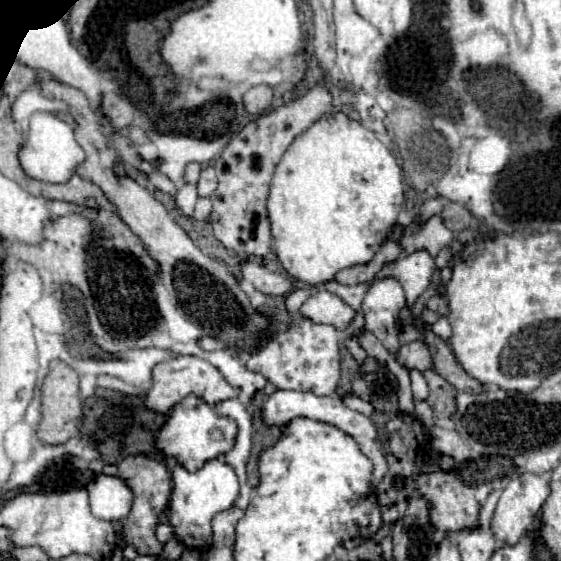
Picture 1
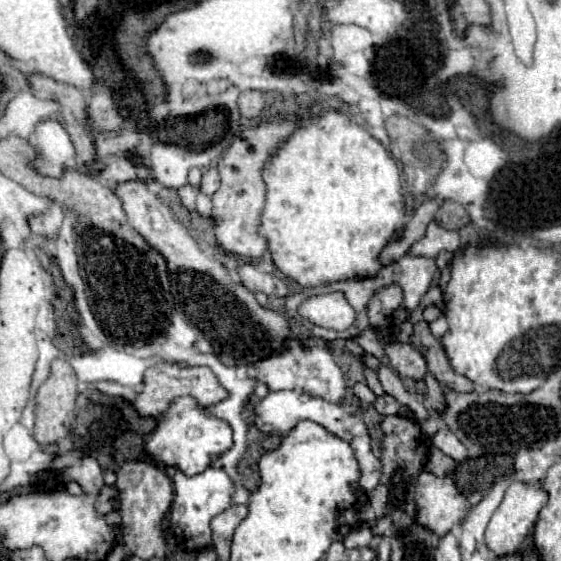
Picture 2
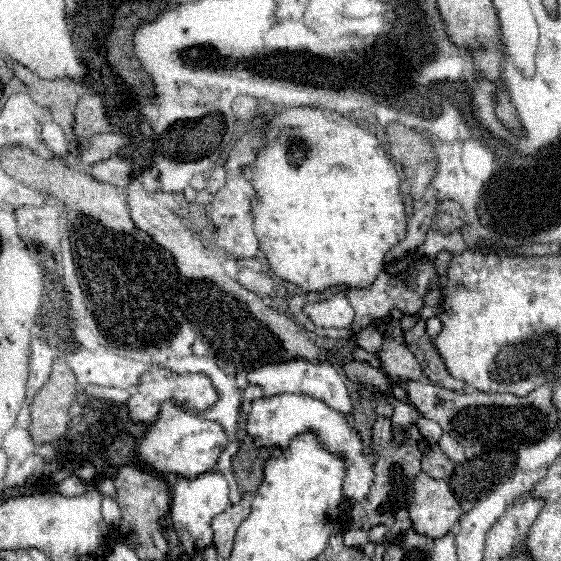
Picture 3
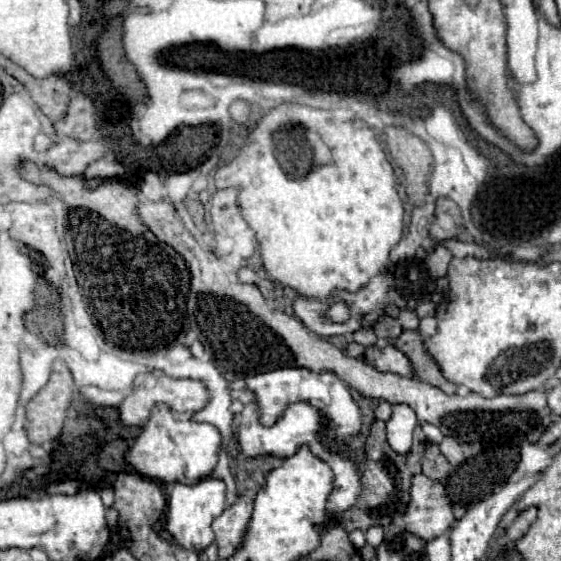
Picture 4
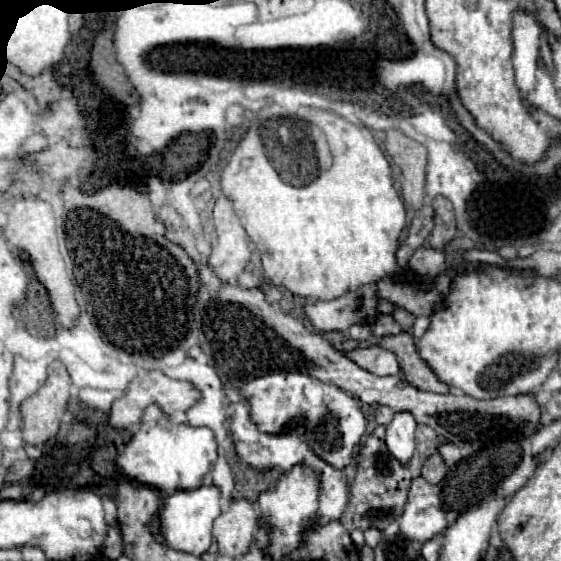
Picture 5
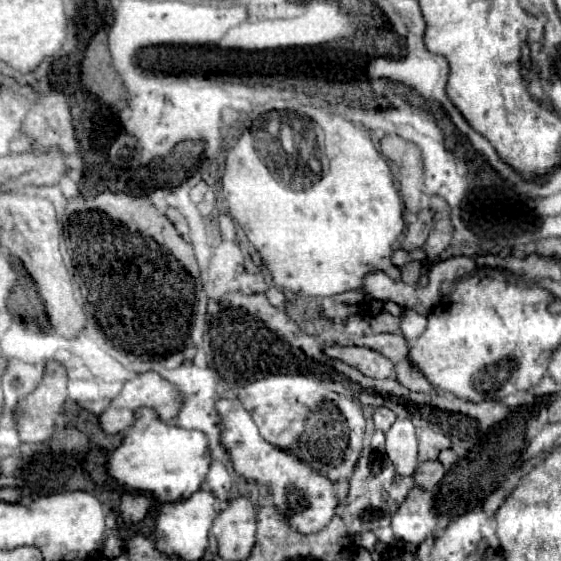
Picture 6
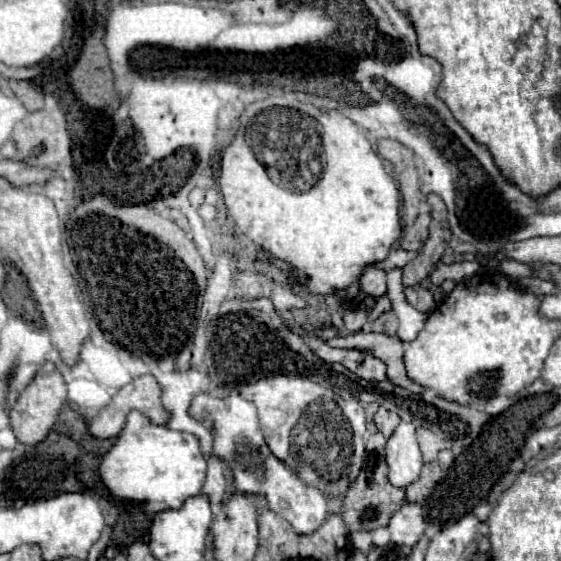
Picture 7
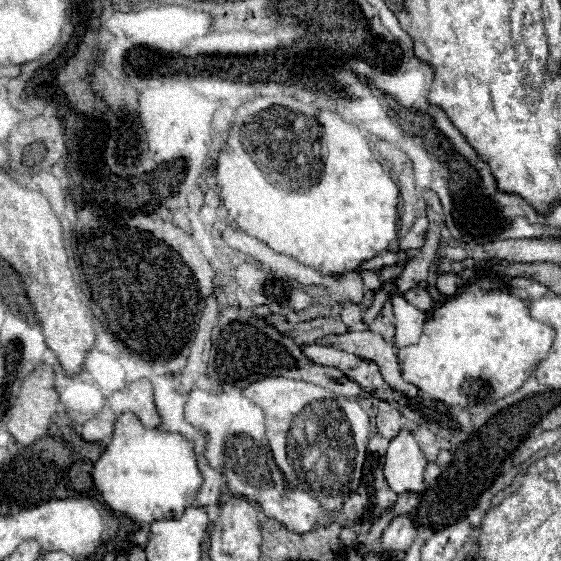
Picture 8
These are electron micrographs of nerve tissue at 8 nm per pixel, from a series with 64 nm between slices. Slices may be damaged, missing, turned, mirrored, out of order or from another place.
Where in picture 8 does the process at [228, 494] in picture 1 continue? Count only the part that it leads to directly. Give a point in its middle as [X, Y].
[174, 549]

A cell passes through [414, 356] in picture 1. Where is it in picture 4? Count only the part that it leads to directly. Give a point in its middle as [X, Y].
[389, 360]

